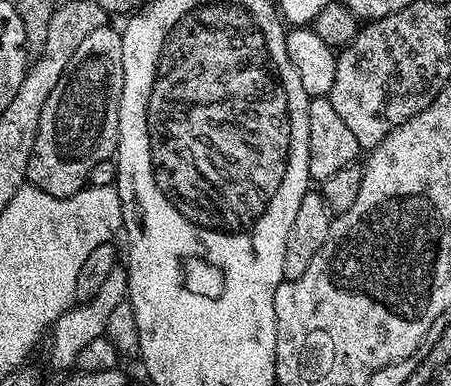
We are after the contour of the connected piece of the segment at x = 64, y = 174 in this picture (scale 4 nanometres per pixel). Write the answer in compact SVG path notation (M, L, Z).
M105 24L73 52L69 64L57 80L41 112L39 131L33 152L27 161L26 181L49 192L49 196L71 198L88 185L93 168L110 159L119 145L119 105L123 91L121 48L123 36L111 24Z

